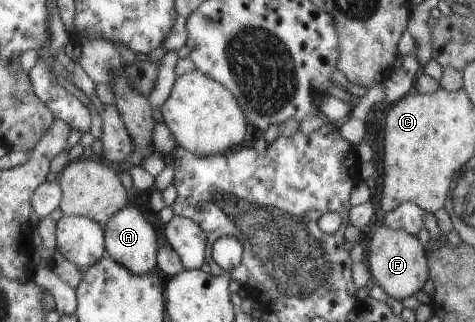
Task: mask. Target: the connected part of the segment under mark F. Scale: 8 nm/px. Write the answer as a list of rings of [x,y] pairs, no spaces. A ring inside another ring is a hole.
[[[382,225],[372,231],[364,263],[372,280],[371,284],[379,285],[389,297],[398,301],[419,291],[428,278],[425,251],[415,236],[404,229],[392,230]]]

